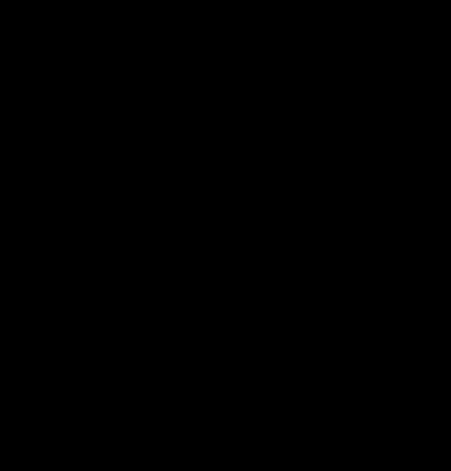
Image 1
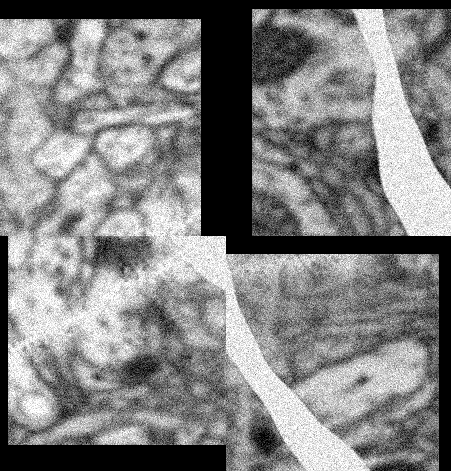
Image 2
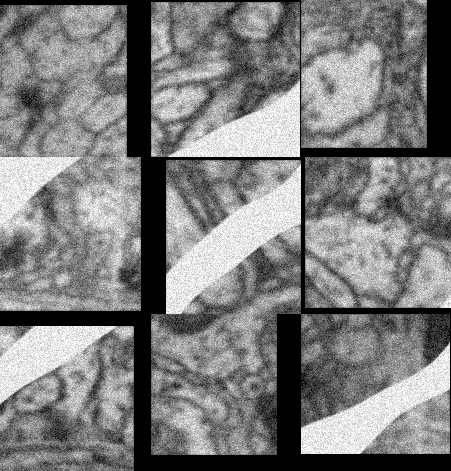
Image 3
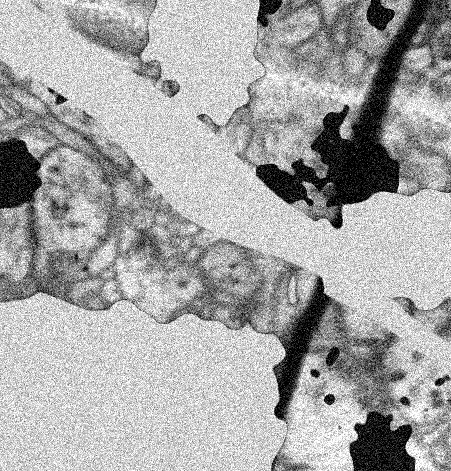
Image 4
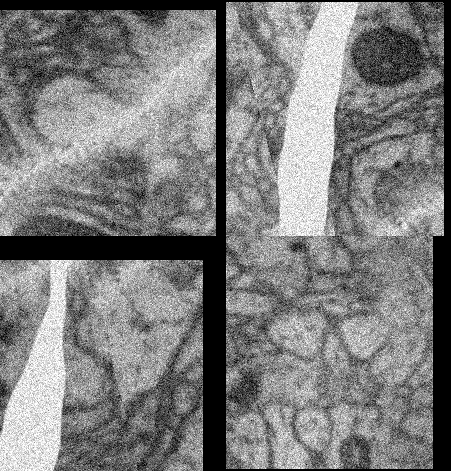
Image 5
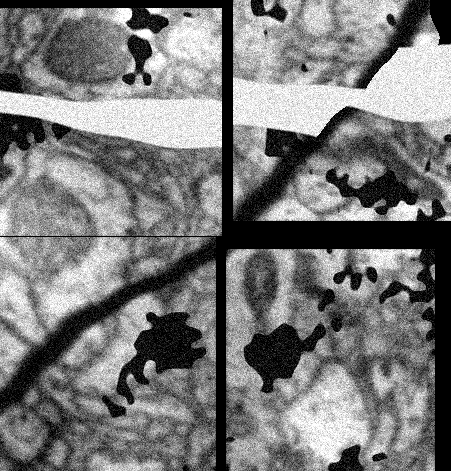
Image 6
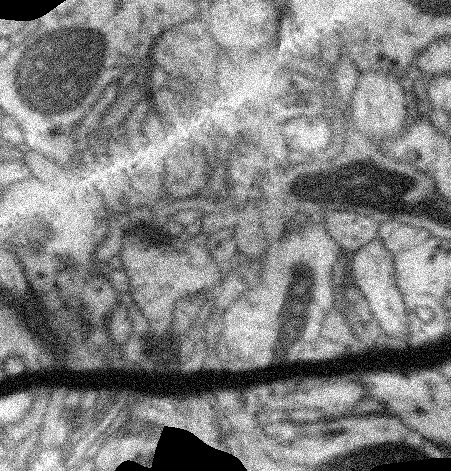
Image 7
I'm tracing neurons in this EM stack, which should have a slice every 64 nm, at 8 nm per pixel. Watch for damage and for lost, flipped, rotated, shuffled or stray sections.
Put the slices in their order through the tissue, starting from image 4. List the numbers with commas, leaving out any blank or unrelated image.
4, 7, 6, 5, 2, 3

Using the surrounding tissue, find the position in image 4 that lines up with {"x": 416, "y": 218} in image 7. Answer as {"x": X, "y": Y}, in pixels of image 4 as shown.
{"x": 404, "y": 166}

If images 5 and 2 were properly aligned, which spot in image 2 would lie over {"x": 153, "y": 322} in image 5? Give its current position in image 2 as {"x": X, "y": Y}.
{"x": 14, "y": 268}

